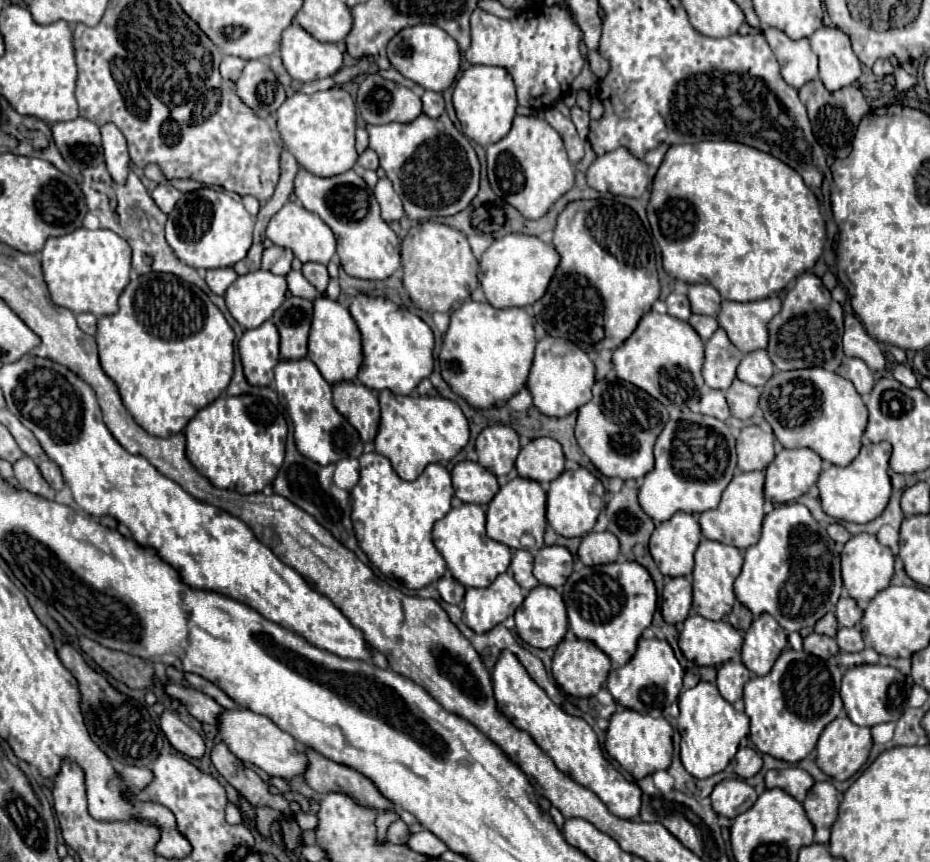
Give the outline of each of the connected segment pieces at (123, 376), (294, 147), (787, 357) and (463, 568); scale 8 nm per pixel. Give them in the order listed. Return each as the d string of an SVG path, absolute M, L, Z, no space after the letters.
M152 271L152 273L140 275L138 279L130 281L130 283L126 285L126 289L122 291L118 305L120 305L118 313L106 315L106 317L100 317L100 319L98 319L96 341L98 341L98 353L100 353L102 369L104 369L106 375L118 385L120 397L122 397L122 401L124 401L124 407L128 409L128 413L134 417L134 421L136 421L142 429L146 429L150 435L156 435L156 437L170 437L172 433L184 431L184 427L188 425L188 421L190 421L200 409L204 409L206 405L210 405L214 399L218 399L218 397L226 391L226 387L228 387L228 383L230 383L230 379L232 379L232 375L234 375L234 337L236 337L236 335L234 335L232 327L228 325L228 321L226 321L226 317L222 315L222 311L208 299L208 295L206 295L202 289L198 289L196 285L192 285L192 283L188 283L188 281L182 281L180 277L170 275L170 273L154 273L154 271Z
M342 87L318 91L312 95L294 93L282 103L282 107L276 113L276 119L286 149L310 173L318 177L332 177L354 167L358 159L354 147L356 105L354 99Z
M802 273L794 289L788 291L782 311L770 321L770 343L768 353L778 371L810 369L822 367L826 371L836 371L844 359L842 351L844 333L844 313L838 301L832 299L830 291L822 285L820 277L814 273Z
M462 503L460 507L452 509L446 517L436 521L432 539L436 549L444 557L452 577L458 579L464 587L488 587L510 567L512 553L506 545L490 541L490 537L486 535L486 513L480 505Z

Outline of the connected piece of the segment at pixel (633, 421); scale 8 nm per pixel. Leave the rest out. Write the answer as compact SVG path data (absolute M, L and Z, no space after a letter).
M596 381L592 401L578 409L576 441L594 467L606 477L640 479L654 469L654 443L668 421L666 407L646 391L626 381Z

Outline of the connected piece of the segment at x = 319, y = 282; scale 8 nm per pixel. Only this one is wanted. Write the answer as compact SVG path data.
M304 263L304 265L302 265L302 273L304 273L304 277L306 277L320 293L326 291L326 285L328 285L328 281L330 281L330 275L328 275L326 265L322 265L322 263Z

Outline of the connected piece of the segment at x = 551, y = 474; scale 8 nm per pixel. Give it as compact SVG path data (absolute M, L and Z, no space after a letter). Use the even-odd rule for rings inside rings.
M538 437L530 441L526 447L522 447L516 469L520 477L532 479L532 481L554 481L564 473L564 451L562 445L556 439L550 437Z

